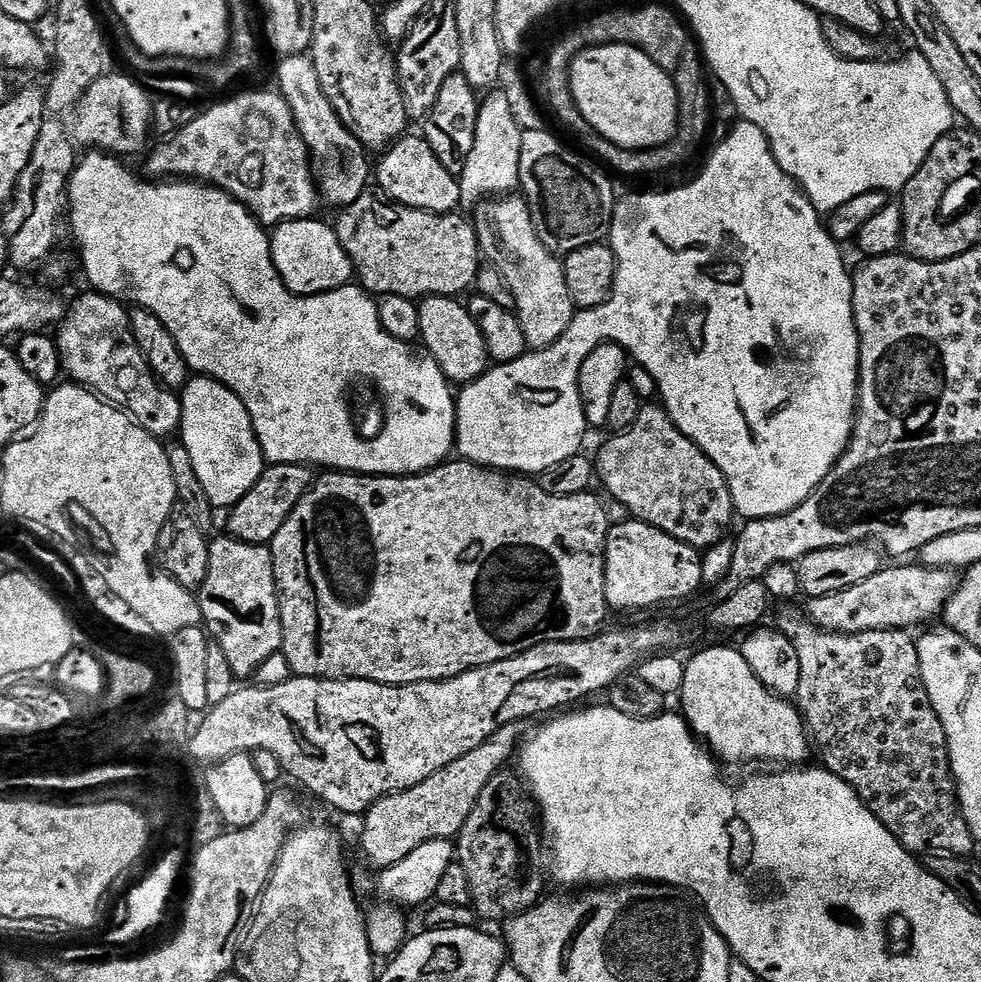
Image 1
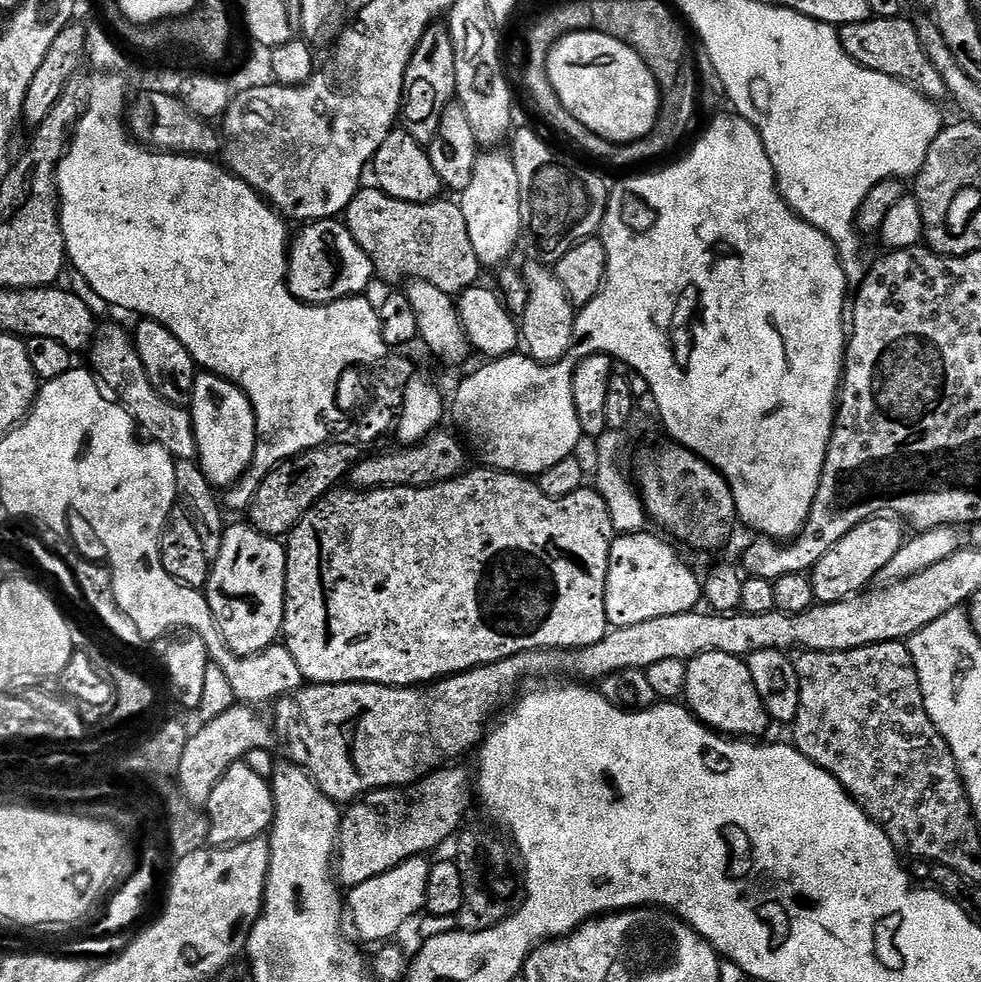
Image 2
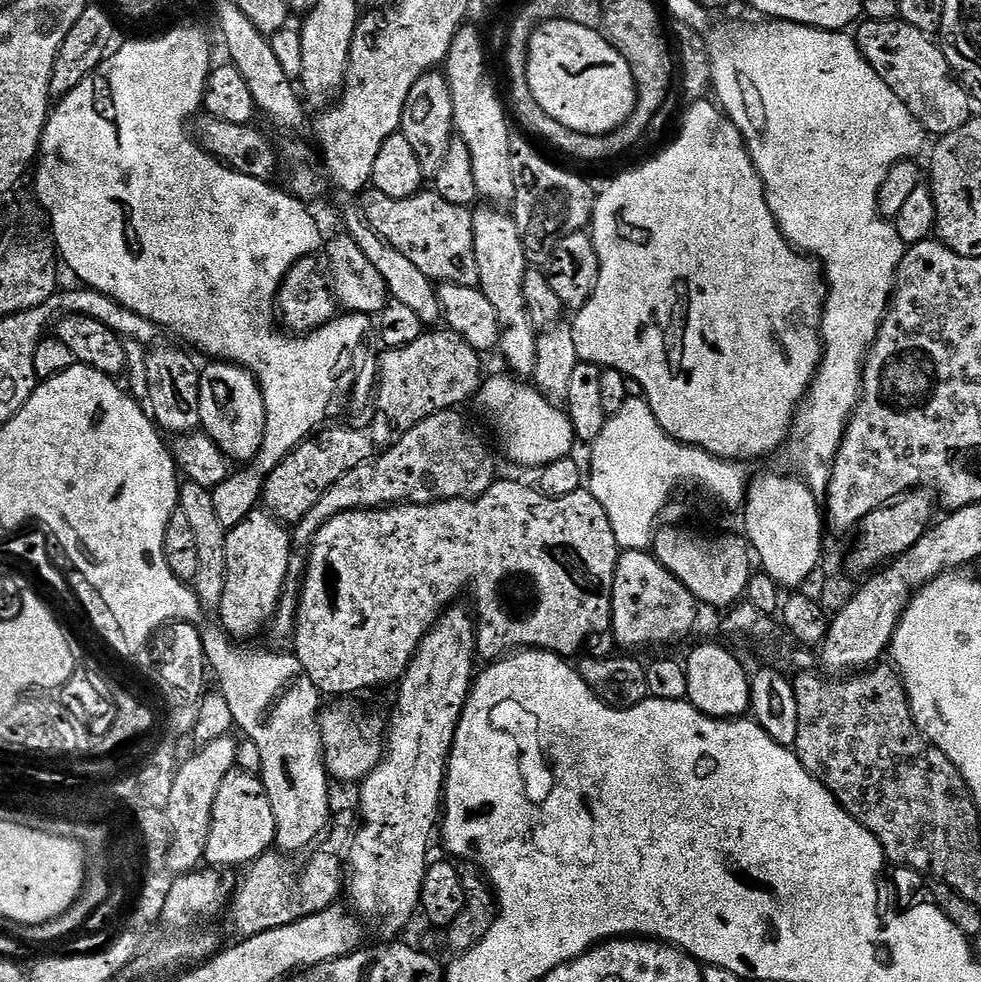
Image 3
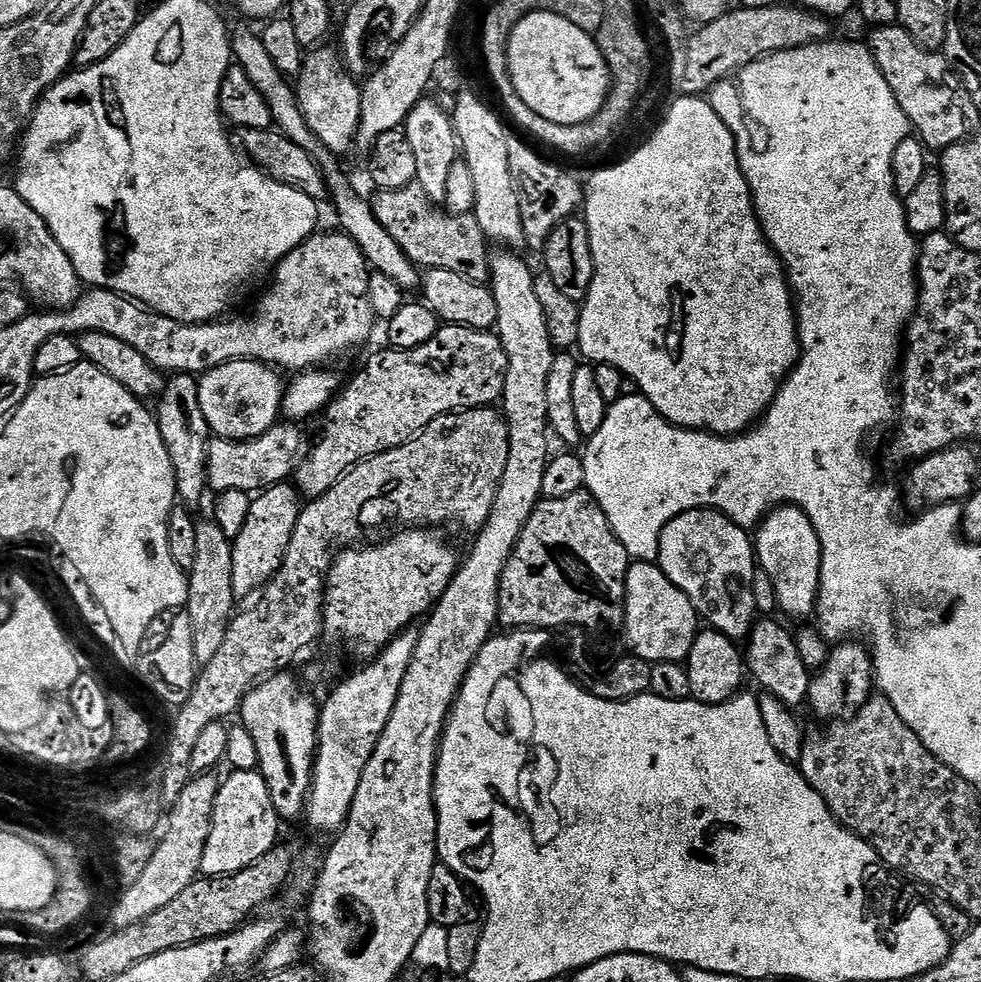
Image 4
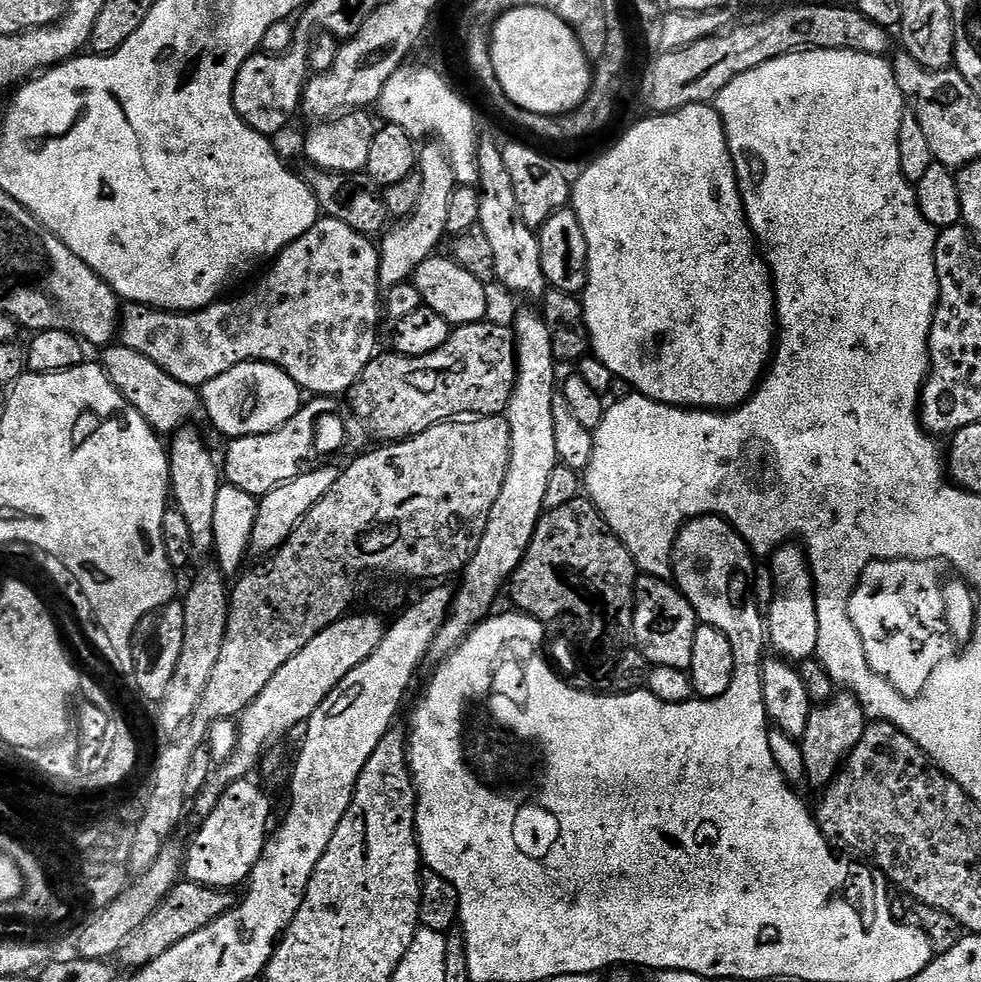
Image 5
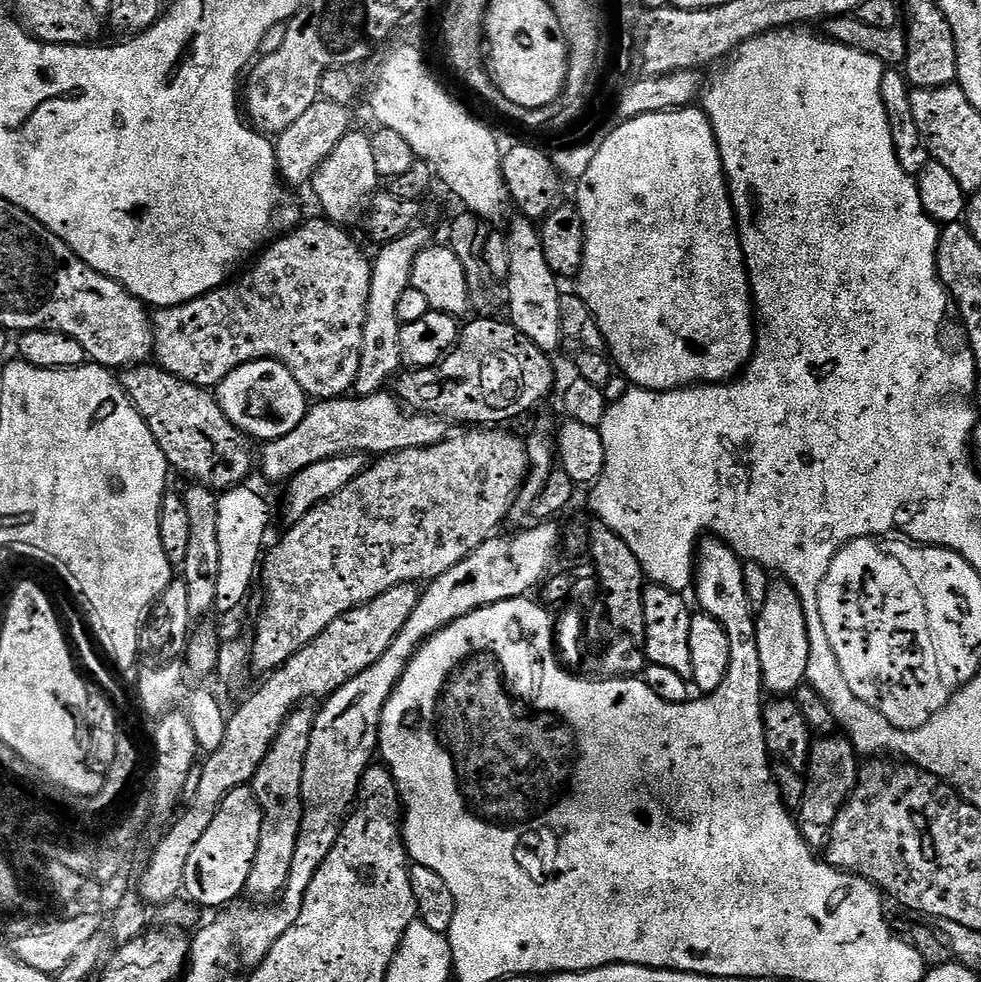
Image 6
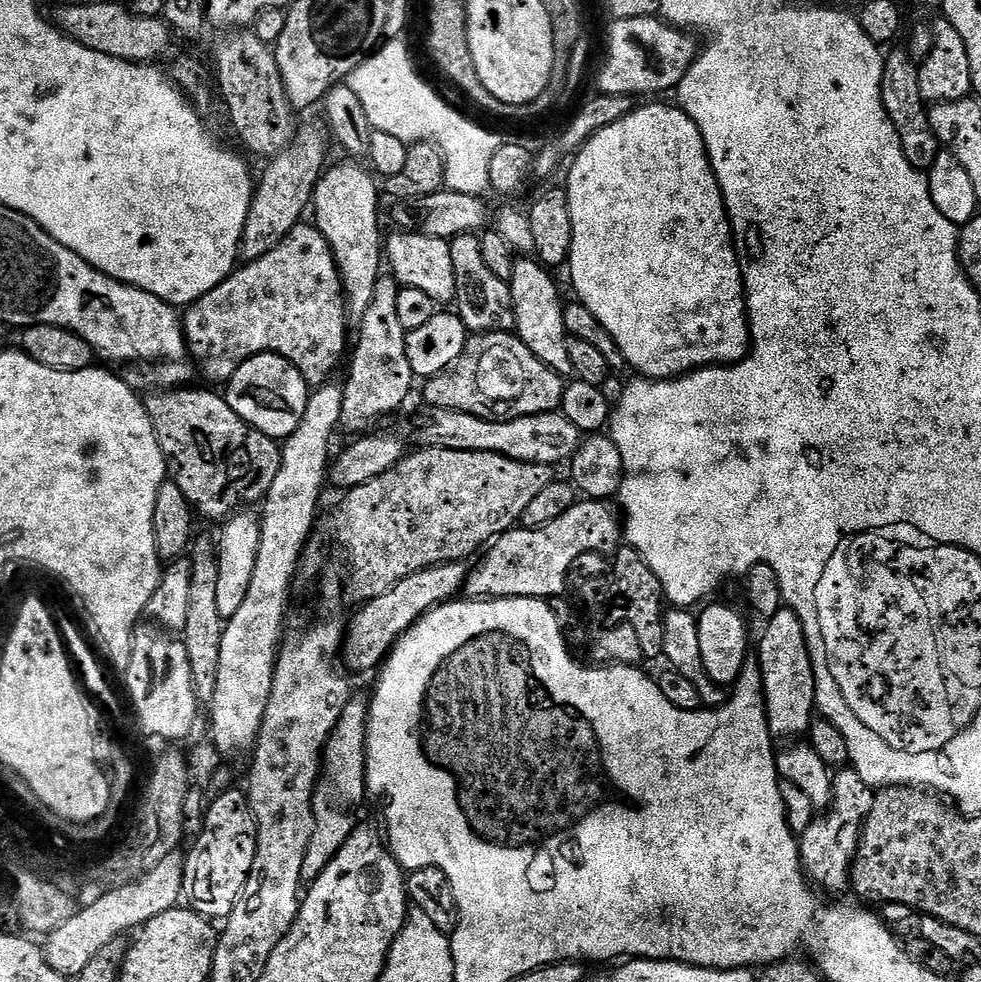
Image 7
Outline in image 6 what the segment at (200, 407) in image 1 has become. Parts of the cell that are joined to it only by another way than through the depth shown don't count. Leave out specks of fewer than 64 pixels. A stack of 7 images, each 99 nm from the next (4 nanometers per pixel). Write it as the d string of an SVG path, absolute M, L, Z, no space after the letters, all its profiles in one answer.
M255 360L244 364L223 380L218 386L220 409L230 418L235 428L256 442L277 440L302 422L308 413L310 400L298 386L294 374L276 360Z

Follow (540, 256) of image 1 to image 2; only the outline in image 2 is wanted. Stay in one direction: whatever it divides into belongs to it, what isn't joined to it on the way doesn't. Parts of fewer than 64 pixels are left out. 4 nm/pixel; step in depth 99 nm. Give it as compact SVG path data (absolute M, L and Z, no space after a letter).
M528 264L523 266L522 275L528 288L525 312L518 320L523 351L540 364L555 364L573 351L577 309L569 302L566 290L562 290L562 282L558 282L555 271L551 267L543 268L540 264Z

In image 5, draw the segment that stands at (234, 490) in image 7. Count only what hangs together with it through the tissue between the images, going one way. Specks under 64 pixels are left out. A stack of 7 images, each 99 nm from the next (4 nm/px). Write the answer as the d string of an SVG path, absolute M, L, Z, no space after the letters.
M113 342L103 349L104 360L102 367L108 373L110 382L146 418L146 422L156 431L157 434L174 434L179 428L185 427L188 420L202 408L202 396L199 391L182 382L178 378L170 378L162 366L158 366L146 354L138 354L138 350L130 350L130 346Z

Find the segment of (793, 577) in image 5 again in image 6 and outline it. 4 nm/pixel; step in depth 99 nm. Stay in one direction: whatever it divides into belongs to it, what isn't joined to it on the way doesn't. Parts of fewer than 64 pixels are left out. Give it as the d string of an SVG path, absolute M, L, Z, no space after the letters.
M787 582L780 585L768 596L756 625L756 645L762 658L762 674L764 687L769 693L780 698L788 698L807 681L807 666L814 652L812 636L808 633L808 616L804 613L801 593Z

